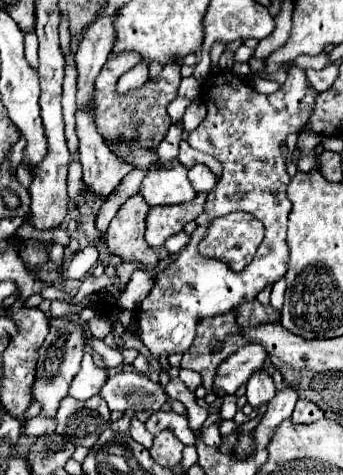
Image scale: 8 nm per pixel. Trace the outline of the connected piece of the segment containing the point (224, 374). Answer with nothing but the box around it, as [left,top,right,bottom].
[214,343,268,395]

